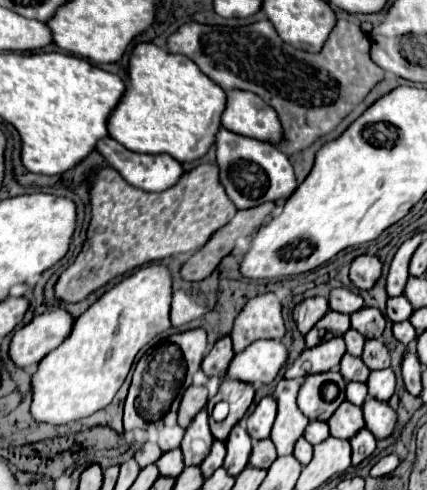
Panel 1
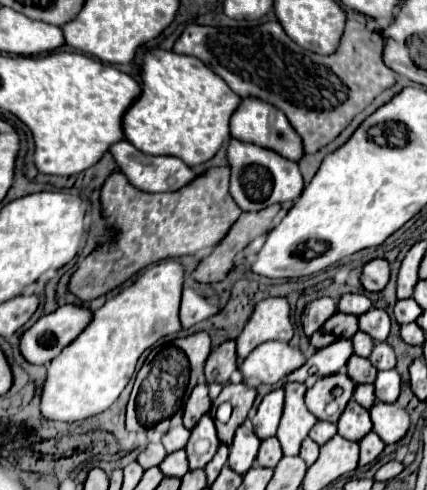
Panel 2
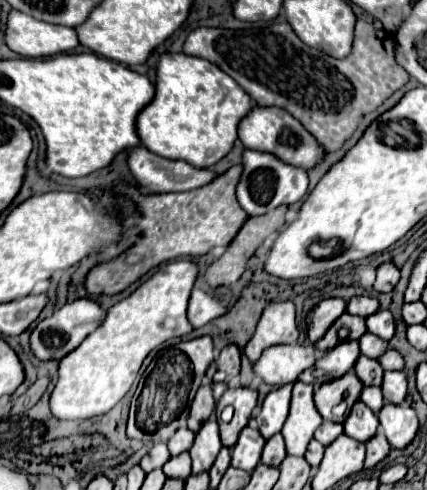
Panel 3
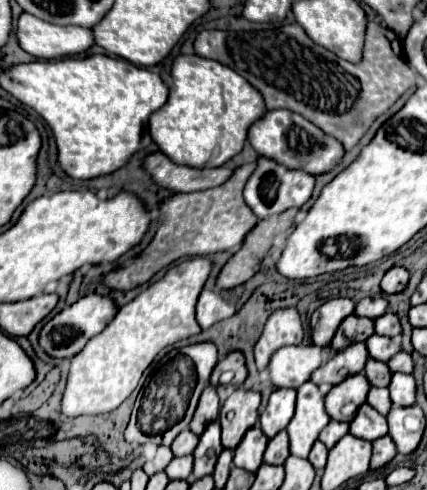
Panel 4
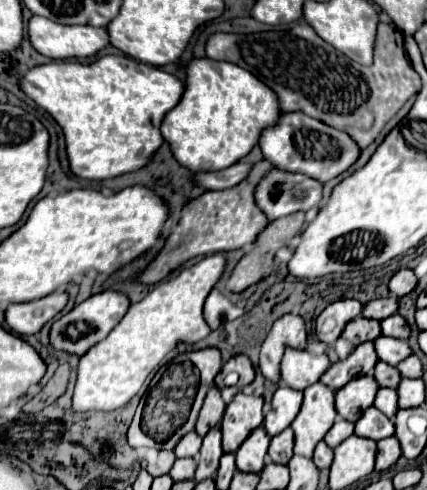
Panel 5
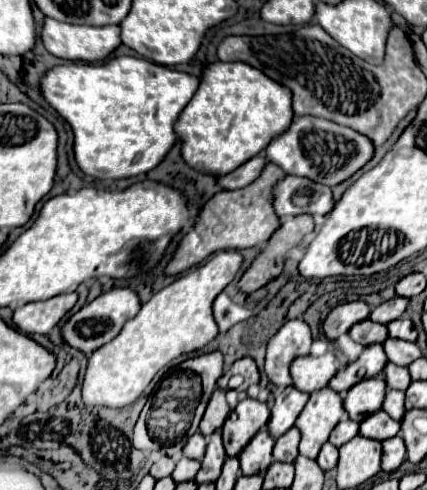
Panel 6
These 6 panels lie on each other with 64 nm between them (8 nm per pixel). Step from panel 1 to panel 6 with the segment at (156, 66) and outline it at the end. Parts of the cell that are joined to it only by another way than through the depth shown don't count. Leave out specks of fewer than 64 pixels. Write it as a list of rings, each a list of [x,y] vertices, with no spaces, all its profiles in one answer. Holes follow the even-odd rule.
[[[242,62],[208,64],[202,68],[198,90],[176,122],[182,160],[198,172],[224,176],[266,148],[276,134],[288,128],[292,116],[290,90],[260,70]]]

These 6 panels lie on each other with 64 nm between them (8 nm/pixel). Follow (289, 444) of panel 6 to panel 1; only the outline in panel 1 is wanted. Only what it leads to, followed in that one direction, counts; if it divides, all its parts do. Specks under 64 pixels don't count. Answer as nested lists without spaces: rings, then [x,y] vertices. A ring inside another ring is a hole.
[[[266,438],[260,442],[254,442],[252,446],[252,458],[248,458],[248,466],[254,468],[268,468],[276,458],[276,448],[274,444]]]

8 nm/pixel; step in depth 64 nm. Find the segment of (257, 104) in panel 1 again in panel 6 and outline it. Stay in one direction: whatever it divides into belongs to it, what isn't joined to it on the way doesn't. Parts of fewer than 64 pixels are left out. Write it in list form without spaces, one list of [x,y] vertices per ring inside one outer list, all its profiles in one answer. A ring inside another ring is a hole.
[[[294,116],[288,132],[282,132],[268,144],[266,158],[278,164],[286,174],[306,176],[314,182],[334,186],[350,178],[358,168],[362,168],[372,156],[372,144],[366,136],[354,132],[352,128],[334,124],[330,120],[314,116]]]

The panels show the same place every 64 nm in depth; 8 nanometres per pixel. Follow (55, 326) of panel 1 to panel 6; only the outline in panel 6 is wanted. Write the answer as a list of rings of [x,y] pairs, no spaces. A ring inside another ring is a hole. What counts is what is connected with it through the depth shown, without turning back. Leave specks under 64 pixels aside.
[[[112,288],[112,290],[104,292],[104,294],[100,294],[96,300],[84,304],[76,314],[72,314],[66,322],[62,322],[62,330],[60,330],[62,340],[68,346],[72,346],[72,348],[76,348],[76,350],[80,350],[84,354],[92,354],[96,348],[110,342],[120,332],[122,324],[128,318],[132,318],[138,310],[140,310],[140,300],[132,290],[128,290],[128,288]]]

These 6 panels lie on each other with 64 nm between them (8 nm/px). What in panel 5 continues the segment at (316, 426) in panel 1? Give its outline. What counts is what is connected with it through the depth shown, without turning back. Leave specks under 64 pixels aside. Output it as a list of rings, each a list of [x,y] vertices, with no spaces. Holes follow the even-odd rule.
[[[338,418],[338,420],[336,420],[336,424],[326,432],[324,442],[326,442],[330,448],[336,448],[342,440],[346,440],[348,436],[352,436],[352,432],[354,432],[354,424]]]

